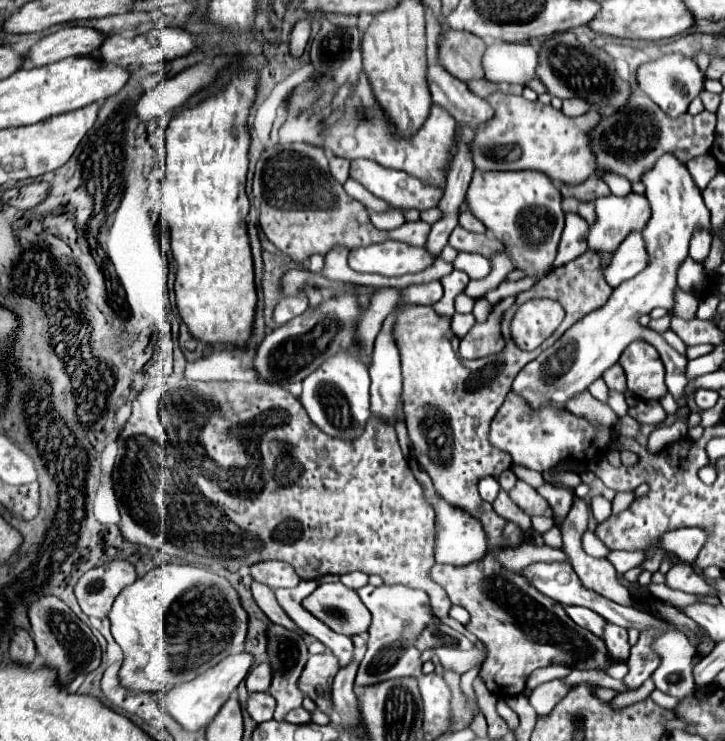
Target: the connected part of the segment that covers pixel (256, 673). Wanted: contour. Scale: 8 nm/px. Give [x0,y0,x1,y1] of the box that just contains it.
[247,663,271,691]

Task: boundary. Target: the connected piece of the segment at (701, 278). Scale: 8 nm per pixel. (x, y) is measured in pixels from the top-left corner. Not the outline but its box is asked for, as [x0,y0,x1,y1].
[677,257,705,291]

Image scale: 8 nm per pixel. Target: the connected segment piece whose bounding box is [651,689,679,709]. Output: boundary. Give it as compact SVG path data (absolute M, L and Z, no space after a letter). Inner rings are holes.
M655 689L655 691L651 693L651 699L653 699L659 707L665 707L665 709L671 709L671 707L675 707L675 703L679 703L679 699L669 697L669 695L665 695L665 693L659 691L659 689Z

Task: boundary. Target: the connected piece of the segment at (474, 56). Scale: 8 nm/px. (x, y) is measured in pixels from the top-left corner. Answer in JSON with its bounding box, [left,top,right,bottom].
[439,31,485,81]

